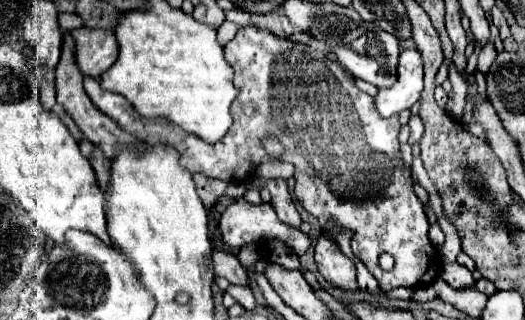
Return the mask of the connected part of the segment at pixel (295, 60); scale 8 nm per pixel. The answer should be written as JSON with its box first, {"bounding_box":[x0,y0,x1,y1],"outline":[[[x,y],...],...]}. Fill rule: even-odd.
{"bounding_box":[83,26,441,292],"outline":[[[245,26],[237,32],[237,36],[225,46],[225,60],[235,70],[235,84],[239,86],[239,96],[231,104],[231,116],[233,124],[229,132],[215,144],[207,144],[201,138],[187,134],[185,130],[177,128],[173,122],[165,118],[145,118],[137,114],[137,110],[121,96],[107,92],[99,86],[99,80],[85,76],[83,86],[89,94],[91,102],[103,110],[109,118],[113,118],[125,132],[133,134],[139,140],[145,142],[171,142],[181,152],[183,166],[189,168],[189,172],[201,172],[205,176],[213,176],[227,182],[247,182],[251,178],[251,172],[261,162],[271,160],[262,147],[263,136],[275,134],[281,144],[285,146],[283,160],[295,164],[295,198],[301,202],[301,206],[319,218],[321,226],[327,218],[333,218],[337,224],[349,228],[353,232],[351,246],[355,256],[361,258],[361,262],[367,266],[367,270],[377,278],[381,292],[389,292],[399,286],[421,286],[431,284],[433,278],[441,272],[441,260],[437,248],[429,242],[429,222],[423,210],[423,204],[413,192],[413,174],[405,166],[399,150],[399,116],[383,118],[375,110],[375,102],[369,94],[361,92],[355,86],[355,80],[345,74],[343,66],[331,58],[331,56],[315,56],[311,46],[299,44],[293,40],[281,40],[273,36],[271,32],[255,30],[251,26]],[[301,186],[309,186],[301,194]],[[381,252],[387,252],[395,258],[393,270],[385,272],[379,268],[377,258]]]}

